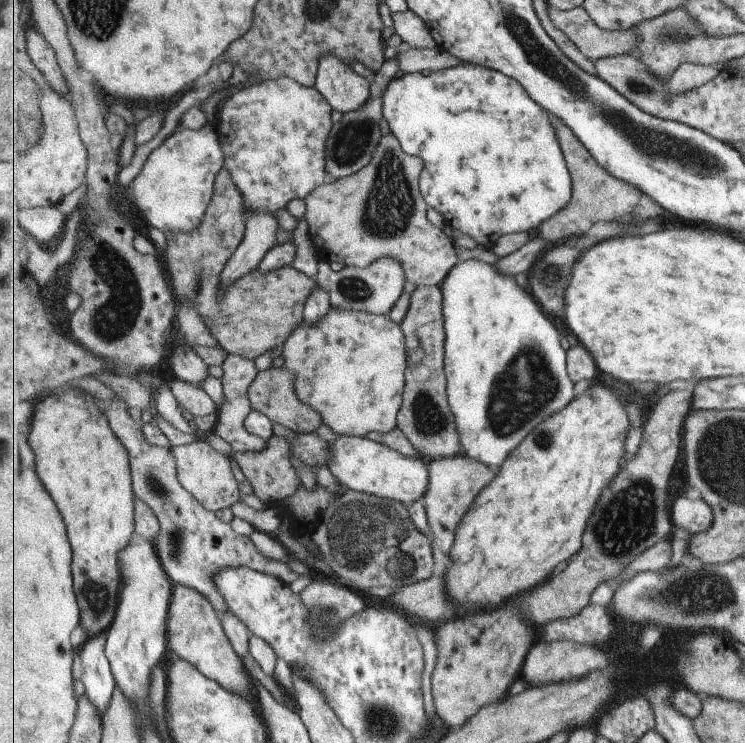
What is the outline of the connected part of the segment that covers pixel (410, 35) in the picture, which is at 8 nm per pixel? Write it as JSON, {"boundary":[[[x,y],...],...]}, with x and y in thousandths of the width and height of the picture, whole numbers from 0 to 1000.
{"boundary":[[[554,13],[526,17],[532,46],[541,54],[544,63],[561,66],[584,66],[587,55],[581,51],[572,30]]]}

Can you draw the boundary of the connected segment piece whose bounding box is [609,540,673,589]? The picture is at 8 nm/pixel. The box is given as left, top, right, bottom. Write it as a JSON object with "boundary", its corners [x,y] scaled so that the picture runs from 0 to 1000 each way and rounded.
{"boundary":[[[889,727],[877,738],[858,747],[855,754],[851,754],[828,779],[819,782],[817,786],[823,787],[827,793],[828,787],[832,787],[844,777],[851,777],[855,771],[890,769],[898,763],[898,756],[903,751],[901,746],[903,746],[901,743],[901,728]]]}

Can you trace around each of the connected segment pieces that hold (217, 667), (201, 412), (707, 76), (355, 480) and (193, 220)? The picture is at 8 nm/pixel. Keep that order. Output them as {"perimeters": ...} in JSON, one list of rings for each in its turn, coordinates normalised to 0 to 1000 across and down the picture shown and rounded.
{"perimeters":[[[[235,786],[232,794],[224,838],[227,875],[256,890],[279,911],[291,914],[306,930],[323,933],[341,946],[345,945],[345,933],[329,894],[311,871],[294,824],[283,809],[272,798],[247,786]]],[[[243,510],[230,514],[230,520],[243,546],[255,555],[260,563],[294,555],[294,546],[271,520]]],[[[917,85],[898,104],[893,114],[898,121],[898,132],[913,128],[919,122],[926,122],[929,118],[941,116],[958,105],[962,105],[968,96],[979,90],[974,85]]],[[[454,585],[443,595],[443,633],[454,649],[471,658],[514,670],[523,670],[546,680],[568,672],[576,659],[577,631],[564,615],[545,615],[533,604],[498,592],[495,588]]],[[[281,159],[266,175],[239,170],[235,176],[201,205],[188,233],[169,252],[169,266],[189,284],[200,303],[209,304],[219,315],[262,310],[272,296],[287,260],[291,236],[301,226],[301,207],[289,166]]]]}

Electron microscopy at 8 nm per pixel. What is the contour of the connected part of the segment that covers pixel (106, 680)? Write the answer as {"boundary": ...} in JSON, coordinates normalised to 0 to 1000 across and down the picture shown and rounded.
{"boundary":[[[144,848],[126,857],[118,857],[105,873],[111,896],[109,917],[114,923],[114,934],[128,946],[133,966],[138,969],[157,923],[148,886],[142,879],[146,855],[148,849]]]}

